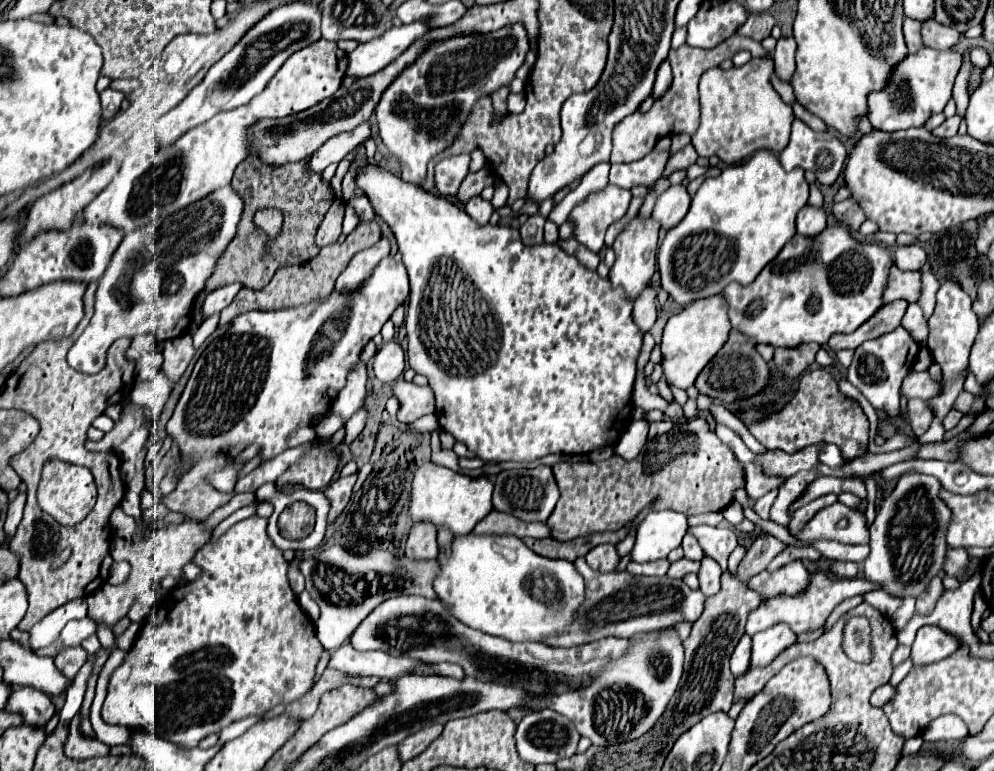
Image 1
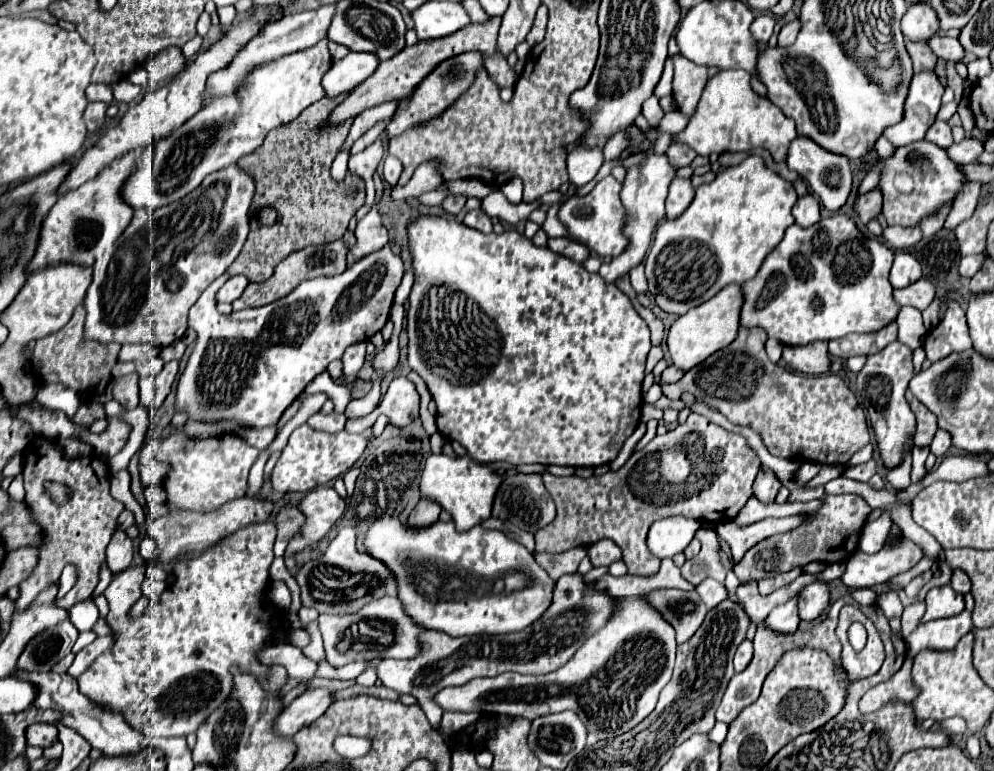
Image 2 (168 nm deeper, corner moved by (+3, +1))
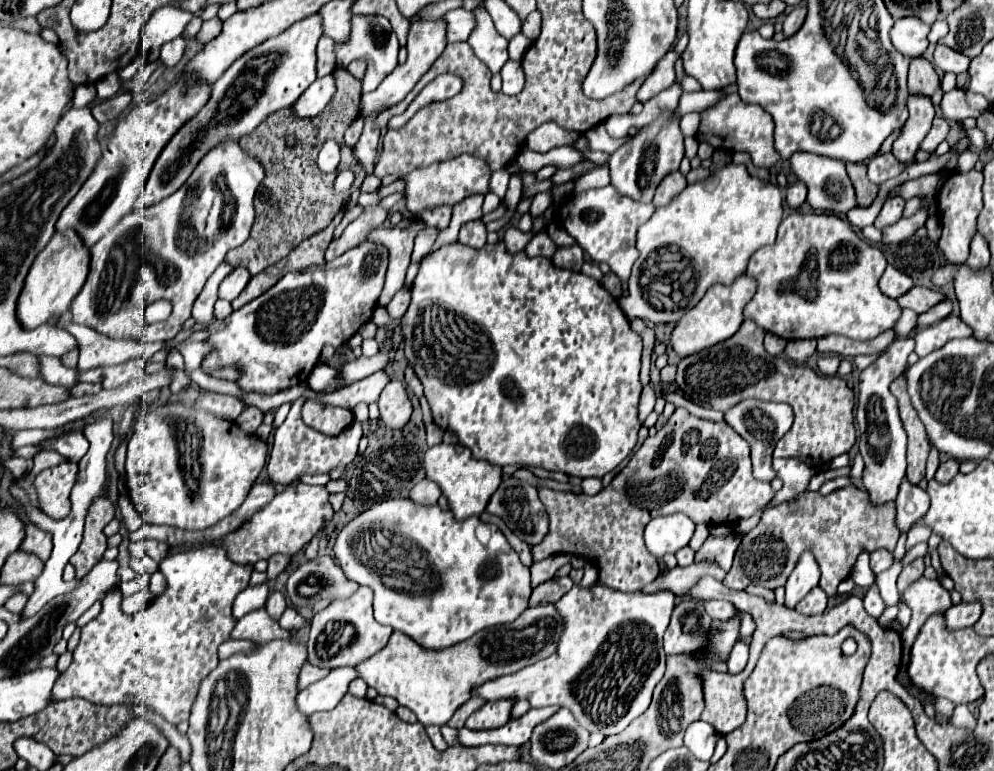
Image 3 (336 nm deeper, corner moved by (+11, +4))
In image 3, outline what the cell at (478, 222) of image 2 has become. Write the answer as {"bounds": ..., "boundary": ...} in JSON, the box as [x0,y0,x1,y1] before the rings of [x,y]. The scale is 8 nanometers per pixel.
{"bounds":[459,219,487,247],"boundary":[[[475,219],[475,221],[467,221],[461,231],[459,231],[459,241],[465,243],[465,245],[471,245],[471,247],[483,247],[485,241],[487,241],[487,229],[485,229],[485,223],[481,219]]]}

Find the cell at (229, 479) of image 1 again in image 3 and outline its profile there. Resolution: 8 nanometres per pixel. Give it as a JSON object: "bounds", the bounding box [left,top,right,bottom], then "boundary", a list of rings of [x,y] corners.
{"bounds":[125,403,267,531],"boundary":[[[169,403],[155,411],[141,411],[135,419],[125,463],[129,495],[145,523],[201,531],[233,513],[245,501],[245,495],[265,465],[265,457],[267,443],[255,435],[243,433],[237,423],[213,417],[205,411],[195,411],[181,403]]]}

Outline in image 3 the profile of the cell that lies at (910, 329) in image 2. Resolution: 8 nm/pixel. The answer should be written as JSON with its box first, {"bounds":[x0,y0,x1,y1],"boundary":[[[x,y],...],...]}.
{"bounds":[893,309,917,341],"boundary":[[[903,309],[901,317],[897,319],[897,323],[893,327],[895,337],[901,339],[901,341],[907,339],[913,333],[913,329],[915,329],[915,321],[917,321],[917,313],[915,311],[909,311],[909,309]]]}

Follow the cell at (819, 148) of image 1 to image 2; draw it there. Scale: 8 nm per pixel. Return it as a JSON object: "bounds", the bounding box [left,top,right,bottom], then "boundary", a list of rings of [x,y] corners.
{"bounds":[787,138,853,212],"boundary":[[[795,138],[789,148],[787,166],[789,166],[789,170],[795,170],[807,182],[809,190],[819,196],[821,204],[827,210],[833,212],[833,210],[839,210],[841,206],[845,206],[845,202],[851,194],[851,188],[853,188],[853,170],[851,170],[851,164],[845,156],[831,154],[831,152],[823,150],[821,146],[817,146],[809,138]]]}

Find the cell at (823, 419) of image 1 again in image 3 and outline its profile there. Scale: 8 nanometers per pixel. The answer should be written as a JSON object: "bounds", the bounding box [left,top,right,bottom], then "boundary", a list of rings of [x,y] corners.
{"bounds":[675,319,855,467],"boundary":[[[751,319],[743,321],[741,329],[723,343],[703,349],[679,361],[675,383],[693,403],[709,403],[715,411],[729,411],[743,399],[761,399],[789,403],[795,411],[793,427],[775,445],[773,457],[797,457],[809,467],[825,467],[841,453],[855,445],[853,425],[853,391],[841,377],[819,375],[805,365],[793,365],[783,357],[771,357],[763,349],[765,331]]]}

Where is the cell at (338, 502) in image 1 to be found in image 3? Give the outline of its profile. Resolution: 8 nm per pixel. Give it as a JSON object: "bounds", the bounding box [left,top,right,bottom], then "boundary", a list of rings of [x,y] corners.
{"bounds":[217,481,333,563],"boundary":[[[301,481],[293,483],[283,493],[277,493],[267,507],[257,511],[245,527],[237,529],[233,535],[227,535],[227,539],[217,541],[217,545],[225,547],[229,557],[237,563],[257,563],[259,559],[269,559],[275,553],[295,555],[333,517],[333,507],[327,497],[329,491],[323,485],[307,485]]]}

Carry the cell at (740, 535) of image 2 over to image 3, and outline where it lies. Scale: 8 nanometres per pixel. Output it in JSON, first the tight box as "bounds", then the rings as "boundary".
{"bounds":[695,533,741,571],"boundary":[[[731,533],[731,535],[709,535],[707,541],[703,543],[703,547],[697,551],[695,561],[701,559],[715,559],[725,571],[731,569],[731,561],[733,555],[741,543],[741,533]]]}

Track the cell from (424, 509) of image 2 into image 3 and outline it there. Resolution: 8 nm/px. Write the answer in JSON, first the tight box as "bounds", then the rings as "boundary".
{"bounds":[409,479,441,507],"boundary":[[[423,479],[421,483],[417,483],[411,493],[409,493],[409,499],[417,505],[423,505],[423,507],[429,507],[429,505],[435,505],[437,499],[441,497],[441,491],[437,485],[433,485],[431,481]]]}

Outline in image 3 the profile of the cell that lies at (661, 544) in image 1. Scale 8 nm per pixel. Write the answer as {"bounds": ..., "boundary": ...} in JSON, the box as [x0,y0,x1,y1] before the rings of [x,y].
{"bounds":[645,513,695,559],"boundary":[[[685,513],[655,517],[645,527],[645,545],[657,559],[661,559],[665,553],[677,553],[685,547],[693,529],[695,523]]]}

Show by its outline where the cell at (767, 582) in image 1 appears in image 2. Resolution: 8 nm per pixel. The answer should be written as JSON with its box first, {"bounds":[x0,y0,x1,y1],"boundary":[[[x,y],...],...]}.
{"bounds":[799,582,829,620],"boundary":[[[813,582],[801,590],[799,596],[799,614],[801,620],[815,620],[819,618],[829,606],[829,586],[823,582]]]}

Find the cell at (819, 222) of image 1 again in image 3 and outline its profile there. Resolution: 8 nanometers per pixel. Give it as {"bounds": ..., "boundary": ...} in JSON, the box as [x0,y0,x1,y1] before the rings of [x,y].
{"bounds":[785,181,807,209],"boundary":[[[797,181],[797,183],[789,185],[785,203],[789,205],[789,209],[799,209],[805,203],[805,197],[807,197],[807,187],[805,187],[805,183]]]}

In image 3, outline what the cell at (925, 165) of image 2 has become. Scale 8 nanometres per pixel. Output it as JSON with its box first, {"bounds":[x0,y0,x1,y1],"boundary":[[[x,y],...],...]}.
{"bounds":[875,197,905,229],"boundary":[[[889,197],[879,213],[879,217],[875,219],[875,227],[883,229],[887,225],[893,225],[901,219],[903,215],[903,207],[905,207],[905,199],[903,197]]]}

